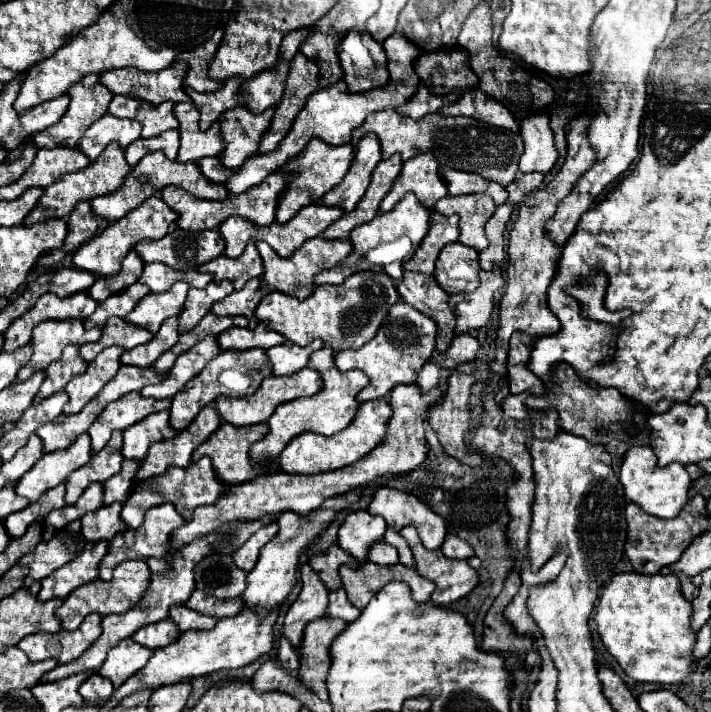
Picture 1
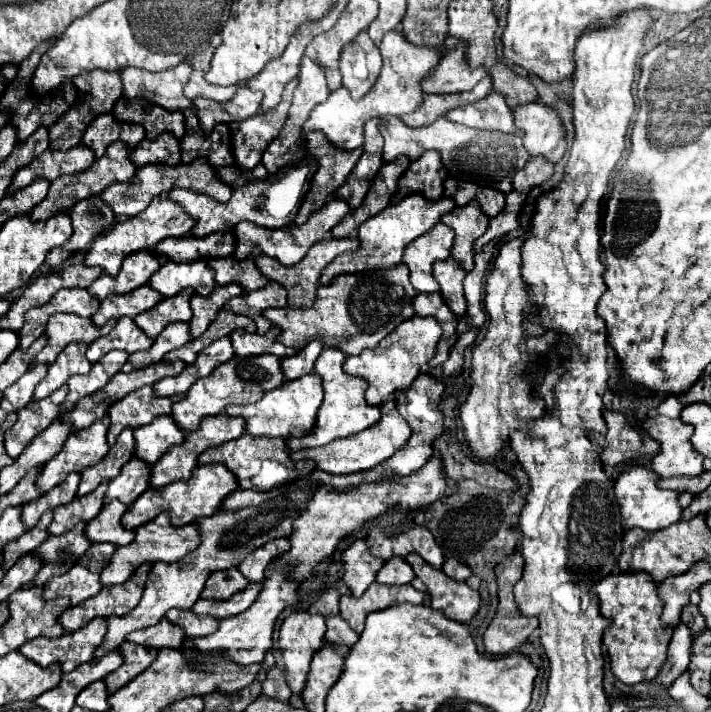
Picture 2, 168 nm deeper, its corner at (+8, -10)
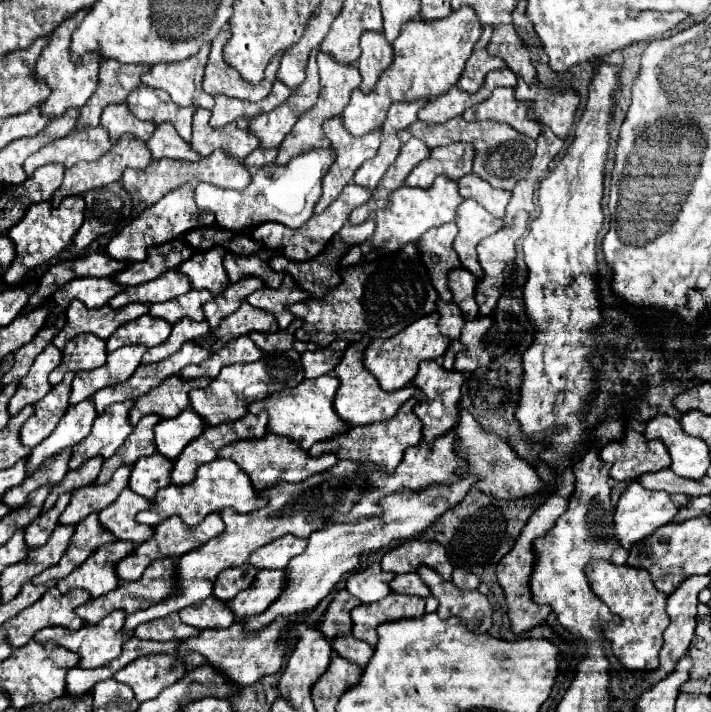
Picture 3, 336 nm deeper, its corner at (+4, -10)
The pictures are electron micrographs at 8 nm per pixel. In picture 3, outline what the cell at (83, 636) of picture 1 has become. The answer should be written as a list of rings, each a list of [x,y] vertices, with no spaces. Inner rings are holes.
[[[116,610],[116,612],[110,612],[108,616],[104,616],[98,624],[94,626],[88,626],[84,624],[80,630],[76,632],[66,632],[64,628],[46,628],[42,632],[38,632],[34,636],[36,642],[40,644],[46,644],[46,642],[54,642],[70,652],[76,652],[80,654],[80,662],[78,662],[78,668],[100,668],[104,664],[110,664],[114,658],[120,656],[120,650],[122,650],[122,642],[130,638],[130,634],[122,634],[122,624],[124,624],[124,618],[126,618],[126,612],[122,610]]]

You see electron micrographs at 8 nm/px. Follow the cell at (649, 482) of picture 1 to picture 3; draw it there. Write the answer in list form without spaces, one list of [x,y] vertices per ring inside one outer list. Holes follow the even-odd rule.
[[[630,482],[628,488],[622,492],[618,504],[616,504],[616,514],[614,514],[614,524],[616,524],[616,536],[620,546],[630,548],[634,542],[650,536],[656,528],[668,524],[674,520],[678,514],[676,504],[670,500],[666,492],[650,492],[646,490],[640,482]]]

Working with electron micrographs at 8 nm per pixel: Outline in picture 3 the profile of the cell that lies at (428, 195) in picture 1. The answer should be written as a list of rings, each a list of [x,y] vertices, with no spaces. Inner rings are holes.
[[[456,142],[452,146],[440,146],[430,150],[430,156],[424,158],[404,180],[406,186],[418,186],[418,188],[430,188],[434,184],[436,176],[446,176],[450,180],[458,180],[464,174],[470,174],[472,170],[472,156],[474,150],[470,144]]]

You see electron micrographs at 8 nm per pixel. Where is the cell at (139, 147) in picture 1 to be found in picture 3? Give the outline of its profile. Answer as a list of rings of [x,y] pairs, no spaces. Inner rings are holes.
[[[172,124],[156,126],[152,138],[146,142],[154,160],[172,158],[172,160],[198,160],[200,156],[190,148],[186,140],[182,140]]]

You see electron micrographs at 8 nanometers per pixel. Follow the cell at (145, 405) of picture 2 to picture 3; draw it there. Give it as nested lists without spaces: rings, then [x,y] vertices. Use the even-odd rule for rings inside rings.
[[[170,376],[164,380],[160,386],[152,388],[146,392],[146,396],[138,396],[130,410],[130,426],[134,426],[142,416],[146,414],[158,414],[160,418],[174,418],[182,410],[186,410],[188,404],[188,392],[200,384],[200,388],[208,386],[210,380],[194,380],[194,382],[184,382],[178,376]]]

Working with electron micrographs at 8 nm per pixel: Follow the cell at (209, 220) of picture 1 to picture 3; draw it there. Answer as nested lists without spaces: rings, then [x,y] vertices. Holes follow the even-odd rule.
[[[332,150],[306,152],[306,156],[294,156],[294,160],[290,160],[290,164],[286,166],[268,164],[260,168],[252,176],[248,188],[244,190],[224,190],[224,188],[214,188],[212,184],[198,184],[194,190],[194,200],[200,210],[214,212],[216,226],[224,230],[244,232],[264,222],[282,222],[288,228],[300,228],[314,214],[312,212],[314,204],[322,194],[320,190],[322,178],[332,162],[334,162]]]

